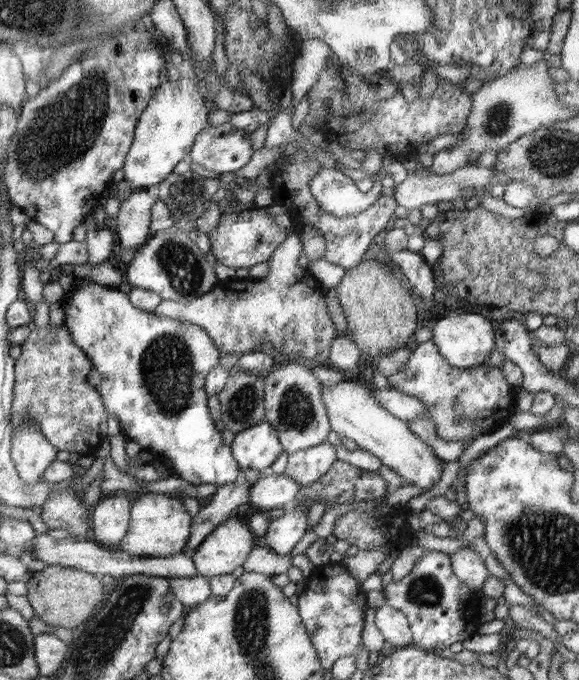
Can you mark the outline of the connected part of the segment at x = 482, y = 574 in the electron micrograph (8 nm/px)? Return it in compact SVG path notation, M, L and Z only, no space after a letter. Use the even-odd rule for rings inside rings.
M462 547L449 557L454 574L479 593L484 586L485 578L490 576L484 565L484 556L478 555L469 547Z

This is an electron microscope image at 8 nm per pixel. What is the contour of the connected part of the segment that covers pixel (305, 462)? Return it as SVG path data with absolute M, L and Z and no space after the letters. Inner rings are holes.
M324 443L290 454L283 474L299 482L301 486L307 485L324 476L334 462L336 448L331 443Z

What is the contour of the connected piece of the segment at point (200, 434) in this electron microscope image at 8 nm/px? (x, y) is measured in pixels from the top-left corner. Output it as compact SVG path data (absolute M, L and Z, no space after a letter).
M89 279L74 280L71 291L62 298L64 301L64 322L67 329L70 330L71 337L76 344L79 345L80 350L87 354L87 357L93 362L93 372L91 375L90 383L92 387L99 388L100 395L103 396L103 402L106 403L108 414L114 414L119 420L121 432L127 440L133 440L140 444L143 451L152 453L160 463L174 475L188 480L194 485L199 484L216 484L216 486L227 485L238 480L240 474L240 467L235 456L232 456L230 448L222 444L222 436L216 430L214 422L212 422L210 407L207 401L209 395L206 390L206 378L208 373L211 373L216 365L219 364L219 357L221 352L219 347L215 345L215 341L210 337L206 330L201 326L196 326L191 322L180 322L179 320L168 318L165 316L157 315L154 312L148 312L140 309L139 307L132 306L128 300L127 292L120 292L120 288L106 288L97 282L89 281Z

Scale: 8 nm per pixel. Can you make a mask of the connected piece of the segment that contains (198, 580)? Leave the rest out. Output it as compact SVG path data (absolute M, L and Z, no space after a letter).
M198 575L194 578L173 578L170 580L170 586L176 599L190 608L203 605L212 596L209 577Z

